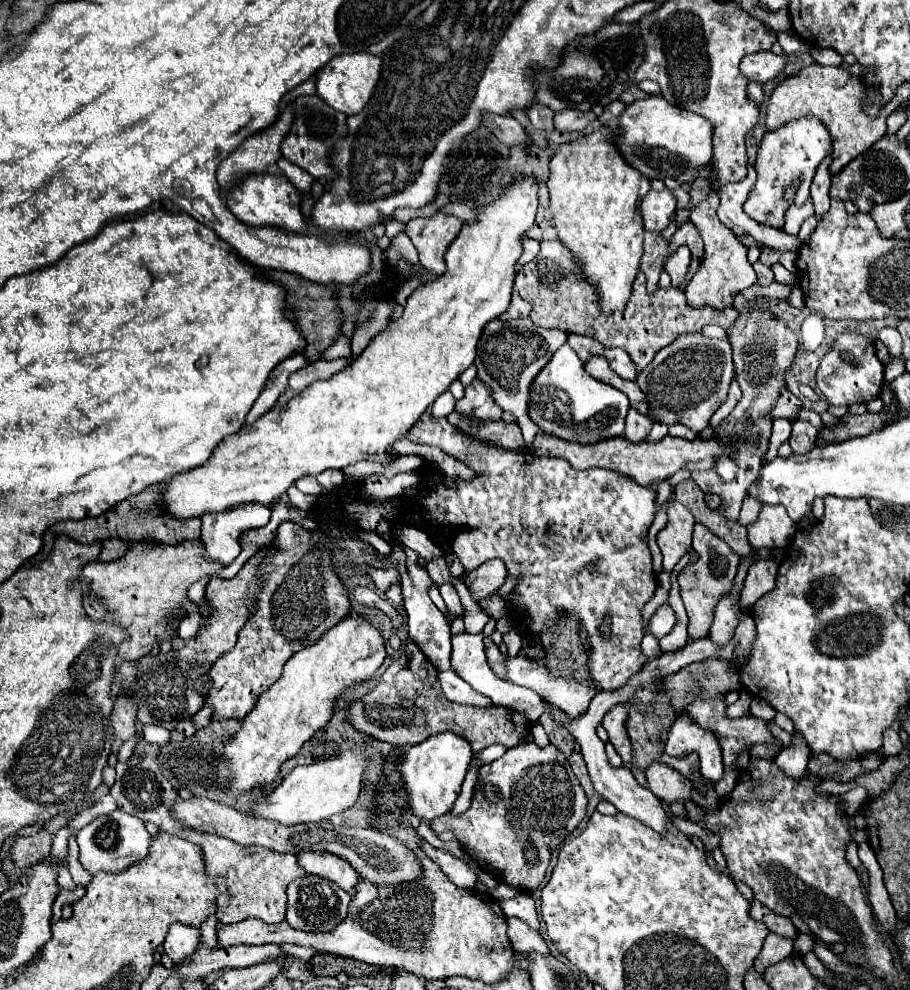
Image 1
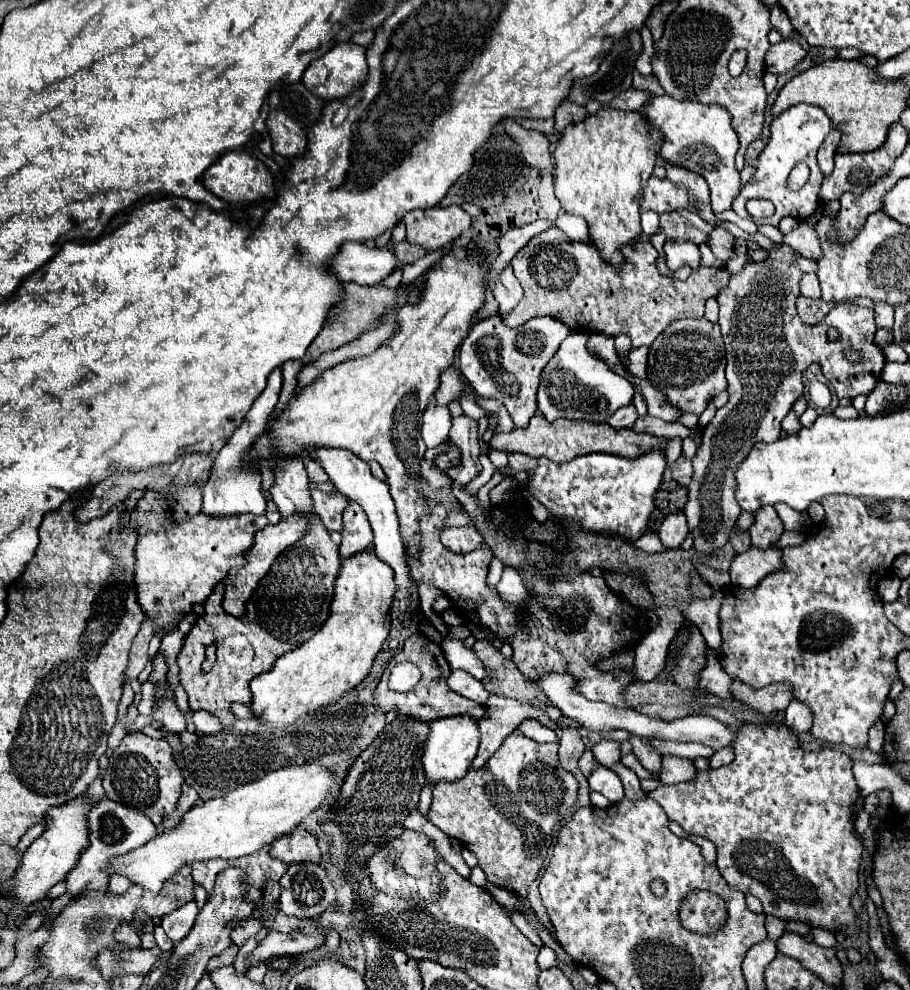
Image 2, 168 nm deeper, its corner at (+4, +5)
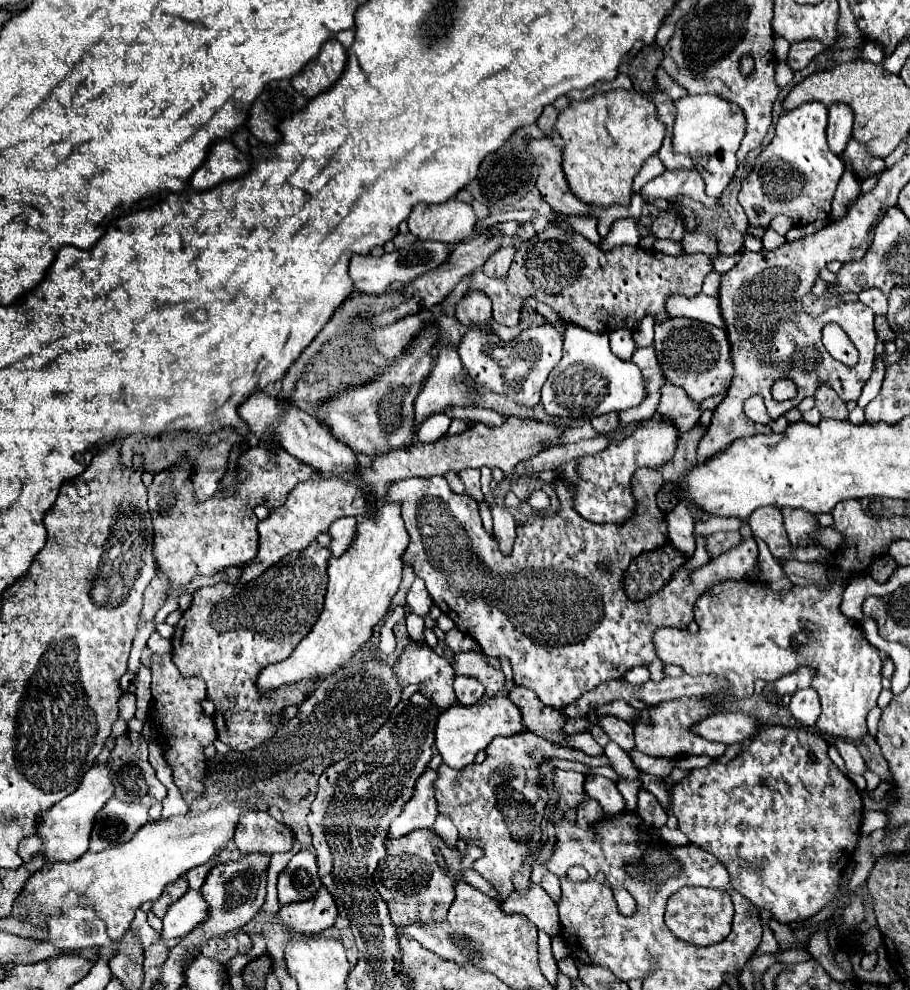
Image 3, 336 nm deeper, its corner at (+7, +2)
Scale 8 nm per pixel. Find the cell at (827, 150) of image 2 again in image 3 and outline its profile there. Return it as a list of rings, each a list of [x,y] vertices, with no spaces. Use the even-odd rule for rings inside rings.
[[[832,103],[828,107],[828,145],[834,153],[842,153],[852,139],[852,121],[854,113],[846,103]]]

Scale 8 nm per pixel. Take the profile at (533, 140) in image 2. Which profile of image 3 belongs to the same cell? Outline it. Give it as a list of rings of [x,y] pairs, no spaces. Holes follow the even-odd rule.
[[[550,137],[532,139],[528,153],[536,159],[540,171],[536,187],[542,193],[544,201],[562,215],[590,215],[592,207],[570,191],[570,185],[562,171],[562,147],[554,145]]]

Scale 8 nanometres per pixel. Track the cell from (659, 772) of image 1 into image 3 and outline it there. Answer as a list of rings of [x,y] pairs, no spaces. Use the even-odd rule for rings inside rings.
[[[600,715],[598,717],[598,725],[624,751],[634,749],[634,733],[632,733],[632,725],[630,723],[626,723],[624,719],[618,719],[614,715]]]

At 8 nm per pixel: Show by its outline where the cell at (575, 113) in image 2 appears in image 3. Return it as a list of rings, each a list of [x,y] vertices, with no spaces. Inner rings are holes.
[[[550,105],[550,107],[546,107],[546,109],[542,111],[542,115],[538,117],[536,125],[538,125],[546,135],[550,135],[550,133],[552,133],[552,127],[554,127],[554,123],[556,123],[556,119],[558,119],[558,111]]]

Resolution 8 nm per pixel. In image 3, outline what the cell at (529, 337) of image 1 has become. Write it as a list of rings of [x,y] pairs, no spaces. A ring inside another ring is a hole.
[[[552,325],[530,327],[512,341],[502,341],[494,333],[470,329],[458,347],[464,371],[474,381],[490,387],[498,395],[506,395],[522,405],[534,407],[540,401],[540,389],[562,357],[562,335]]]

